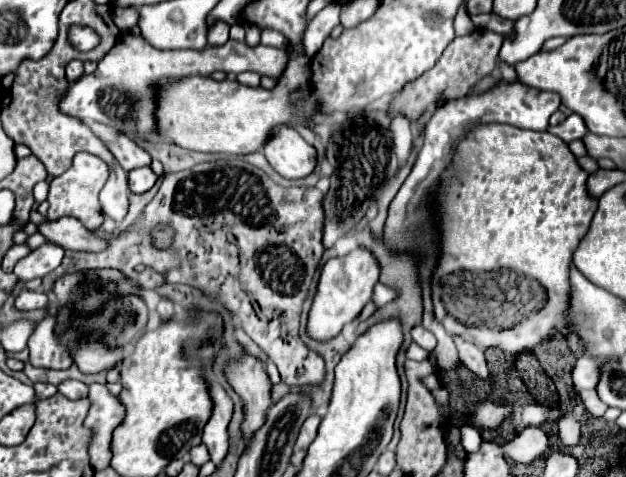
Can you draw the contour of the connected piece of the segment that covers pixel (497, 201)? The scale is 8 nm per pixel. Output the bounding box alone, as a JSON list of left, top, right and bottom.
[432,124,598,358]

